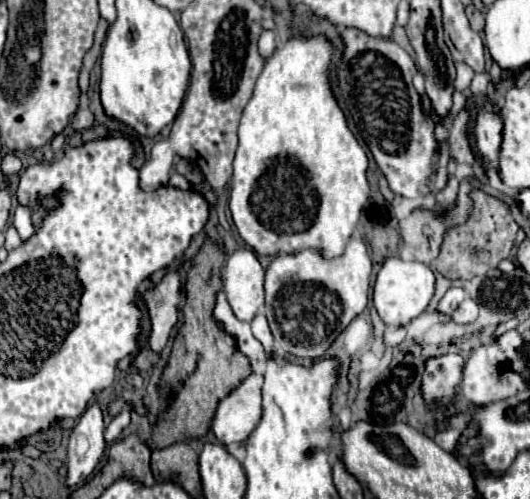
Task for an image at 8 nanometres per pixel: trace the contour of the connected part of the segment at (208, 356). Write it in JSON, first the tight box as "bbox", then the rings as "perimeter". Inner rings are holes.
{"bbox":[146,239,250,449],"perimeter":[[[206,239],[198,255],[194,257],[186,279],[184,279],[184,305],[182,305],[182,325],[172,345],[170,359],[162,369],[160,377],[160,393],[168,395],[170,389],[176,391],[172,405],[158,415],[158,423],[154,425],[154,435],[146,439],[150,449],[162,449],[174,443],[188,443],[208,433],[220,397],[226,397],[234,391],[250,373],[248,359],[240,355],[232,347],[232,339],[224,335],[224,331],[212,319],[212,307],[216,291],[222,287],[220,267],[224,263],[224,255],[212,239]]]}

